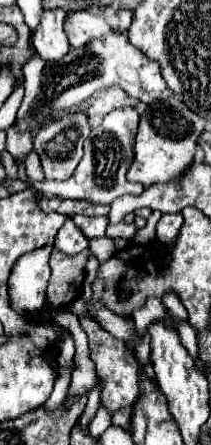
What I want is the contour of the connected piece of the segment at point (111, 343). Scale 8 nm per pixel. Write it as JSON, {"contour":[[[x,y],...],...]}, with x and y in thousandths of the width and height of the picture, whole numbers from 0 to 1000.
{"contour":[[[370,712],[389,739],[417,753],[417,771],[427,771],[427,807],[455,816],[464,829],[464,847],[483,861],[483,879],[474,879],[474,910],[502,915],[521,928],[578,919],[578,915],[616,915],[635,910],[664,892],[673,892],[673,874],[664,874],[664,829],[654,829],[654,811],[616,807],[626,793],[597,780],[588,766],[559,766],[550,757],[531,757],[512,744],[493,744],[474,735],[464,721],[445,721],[436,712]]]}

